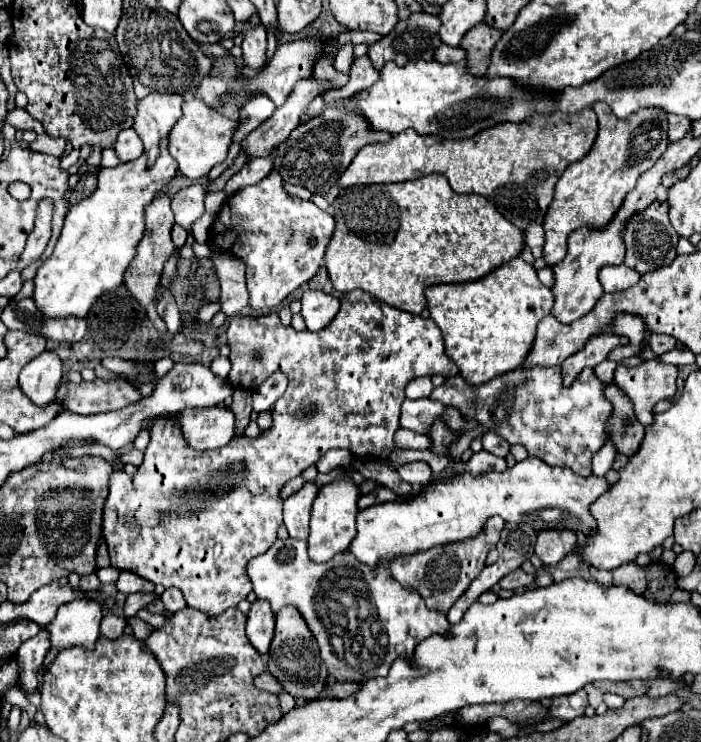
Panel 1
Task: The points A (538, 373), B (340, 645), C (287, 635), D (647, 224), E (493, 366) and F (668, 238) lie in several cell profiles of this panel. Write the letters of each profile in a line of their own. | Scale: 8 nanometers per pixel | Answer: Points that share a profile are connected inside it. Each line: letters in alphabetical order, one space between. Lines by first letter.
A
B
C
D F
E

